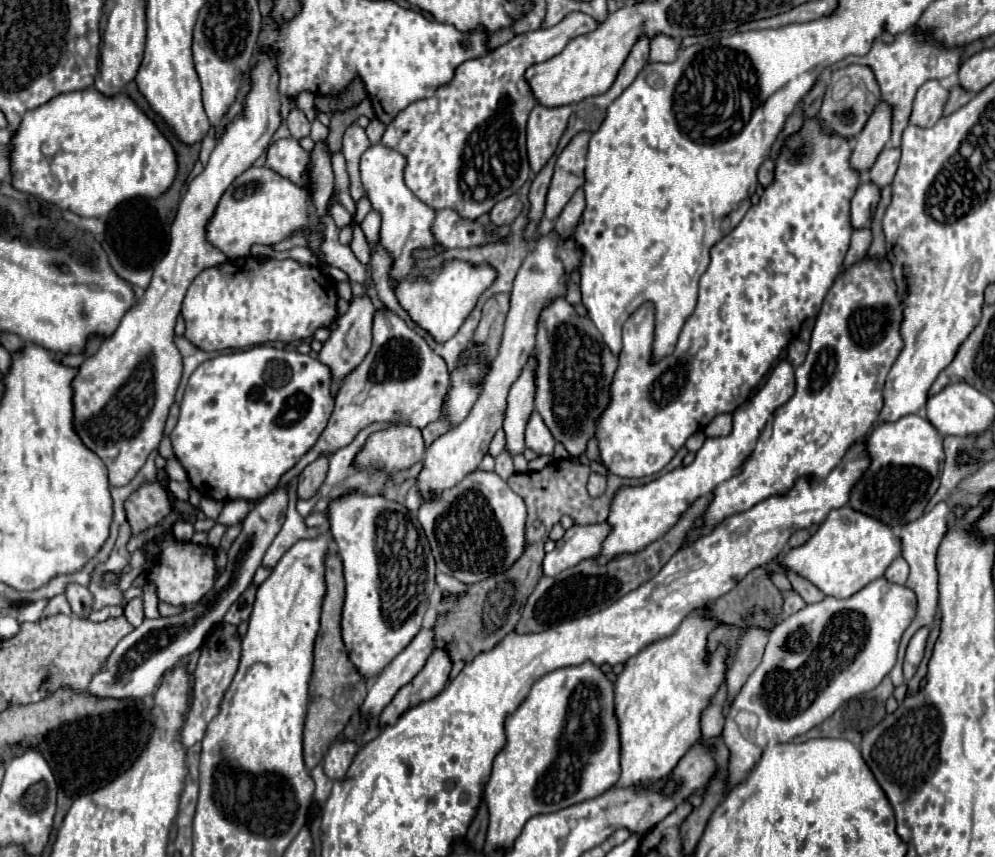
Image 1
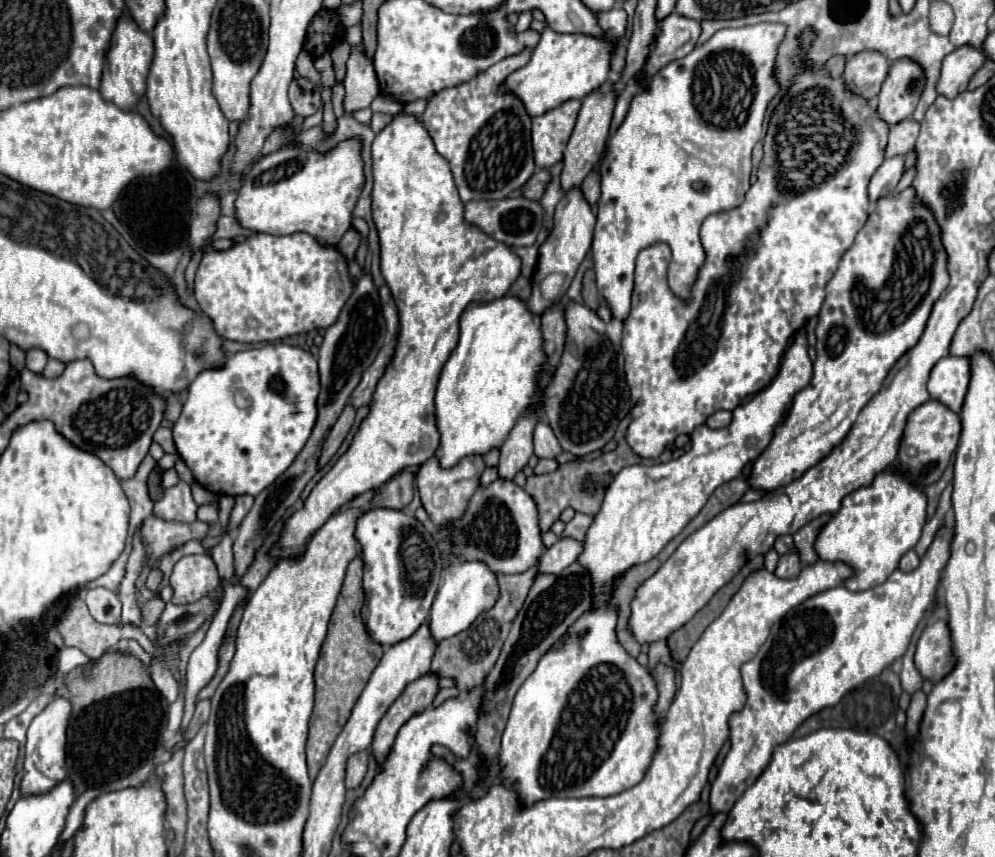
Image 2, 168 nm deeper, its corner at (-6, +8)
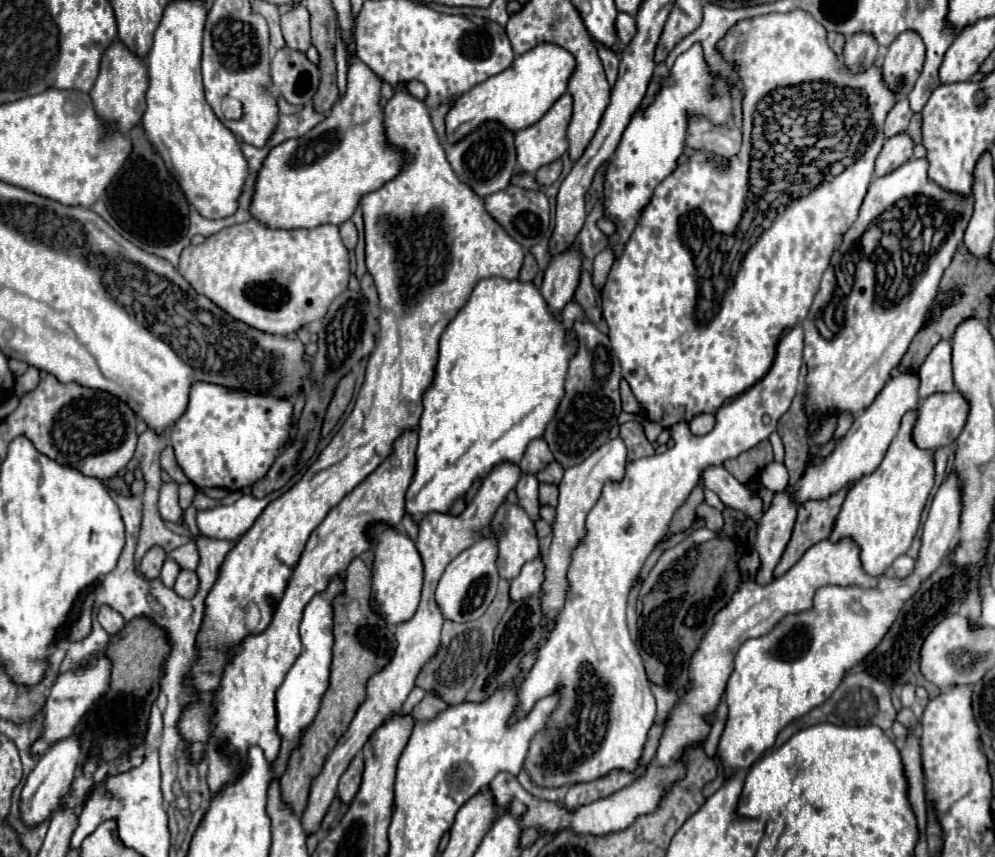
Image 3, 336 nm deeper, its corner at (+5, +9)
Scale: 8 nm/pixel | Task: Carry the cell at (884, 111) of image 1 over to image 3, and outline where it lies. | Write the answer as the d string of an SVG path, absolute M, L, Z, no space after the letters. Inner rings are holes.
M913 30L901 32L889 46L883 60L883 78L887 86L901 96L907 96L919 78L925 60L925 44Z

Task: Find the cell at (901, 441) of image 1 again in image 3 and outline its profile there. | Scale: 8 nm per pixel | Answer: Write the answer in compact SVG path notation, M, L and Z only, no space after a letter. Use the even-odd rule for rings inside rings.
M959 390L933 394L919 406L913 440L919 448L947 446L961 434L969 414L969 404Z

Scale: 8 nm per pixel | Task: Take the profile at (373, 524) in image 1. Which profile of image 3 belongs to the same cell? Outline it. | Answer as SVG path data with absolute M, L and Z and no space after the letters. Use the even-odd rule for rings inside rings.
M373 528L371 540L375 540L375 566L373 566L373 594L375 594L375 610L383 614L387 624L401 624L403 620L409 620L415 614L415 608L419 604L421 596L421 584L423 584L423 562L415 548L415 544L405 536L399 534L393 528Z

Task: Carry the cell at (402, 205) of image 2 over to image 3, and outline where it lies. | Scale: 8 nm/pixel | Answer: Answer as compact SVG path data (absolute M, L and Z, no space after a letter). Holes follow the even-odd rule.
M399 82L393 92L393 98L385 104L387 140L407 152L411 160L397 178L361 200L367 270L375 280L381 308L377 344L369 358L355 408L341 430L303 478L273 500L229 550L205 598L205 618L197 636L199 658L183 678L183 684L191 686L193 696L181 710L177 722L193 764L203 760L211 738L215 716L211 702L233 648L249 634L261 634L269 626L275 604L287 588L307 538L323 522L327 512L387 458L391 444L403 430L417 428L423 412L421 396L435 374L437 344L445 326L465 306L479 280L491 276L513 280L519 276L523 264L521 244L485 210L485 200L453 172L441 140L431 126L425 102L411 96L405 82ZM251 602L261 610L261 622L253 632L243 624L245 610Z

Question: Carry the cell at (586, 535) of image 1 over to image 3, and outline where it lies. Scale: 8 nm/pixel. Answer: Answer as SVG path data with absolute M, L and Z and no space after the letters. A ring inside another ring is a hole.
M539 556L537 560L527 562L523 566L521 574L511 580L511 590L509 590L511 602L527 600L529 596L539 592L541 584L543 584L543 562L541 562L541 556Z

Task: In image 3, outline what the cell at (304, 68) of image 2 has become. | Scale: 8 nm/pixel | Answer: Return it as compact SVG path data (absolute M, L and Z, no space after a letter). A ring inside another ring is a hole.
M303 4L291 8L281 16L281 32L289 48L307 52L307 48L311 46L311 36L309 36L309 12L307 8L303 8Z

